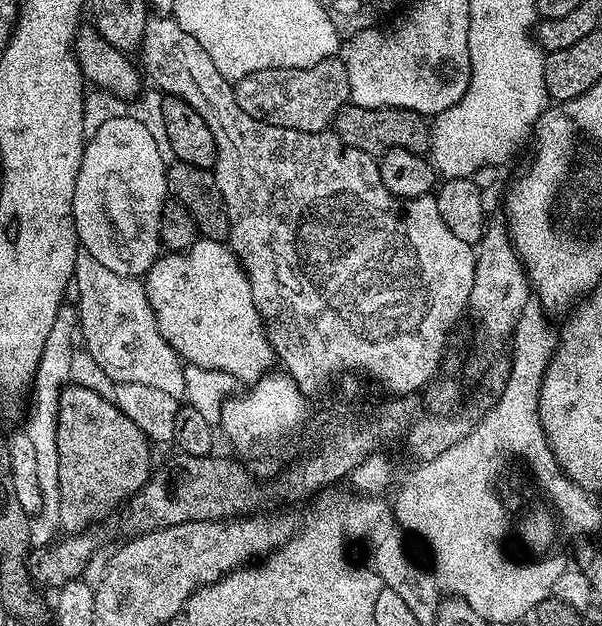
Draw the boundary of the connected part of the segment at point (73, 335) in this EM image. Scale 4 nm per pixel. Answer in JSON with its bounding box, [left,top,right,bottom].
[26,303,78,491]

